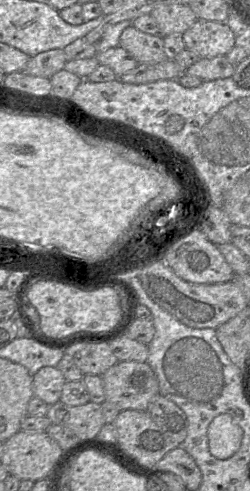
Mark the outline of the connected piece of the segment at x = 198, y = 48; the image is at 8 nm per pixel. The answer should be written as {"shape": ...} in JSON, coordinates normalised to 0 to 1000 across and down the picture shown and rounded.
{"shape":[[[788,39],[728,69],[740,98],[800,118],[904,112],[936,94],[936,71],[904,45]]]}

